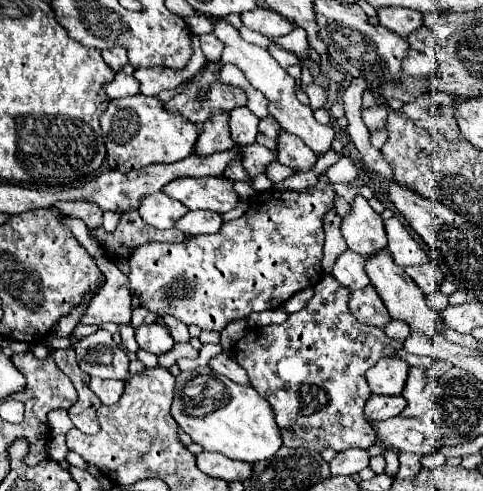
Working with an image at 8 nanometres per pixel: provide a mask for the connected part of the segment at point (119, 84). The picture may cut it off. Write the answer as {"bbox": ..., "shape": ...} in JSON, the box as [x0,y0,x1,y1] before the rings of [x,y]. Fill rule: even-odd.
{"bbox":[105,74,139,98],"shape":[[[115,74],[115,80],[105,84],[105,92],[109,98],[125,98],[139,92],[139,82],[127,74]]]}

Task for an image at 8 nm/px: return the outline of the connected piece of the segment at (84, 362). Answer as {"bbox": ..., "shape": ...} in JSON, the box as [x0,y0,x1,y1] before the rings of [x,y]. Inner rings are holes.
{"bbox":[75,330,129,380],"shape":[[[105,330],[95,332],[79,342],[75,342],[77,362],[83,372],[89,376],[99,378],[113,378],[113,380],[127,380],[129,372],[129,358],[127,354],[115,344],[113,336]]]}

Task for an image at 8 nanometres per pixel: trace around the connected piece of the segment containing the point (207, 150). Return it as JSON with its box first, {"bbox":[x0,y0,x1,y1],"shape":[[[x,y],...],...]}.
{"bbox":[195,112,235,156],"shape":[[[221,112],[221,114],[215,114],[213,118],[209,118],[205,124],[203,124],[203,132],[195,144],[195,154],[203,154],[203,156],[209,156],[209,154],[215,154],[219,150],[227,150],[227,148],[233,148],[235,144],[231,142],[229,138],[229,128],[227,128],[227,114],[229,112]]]}

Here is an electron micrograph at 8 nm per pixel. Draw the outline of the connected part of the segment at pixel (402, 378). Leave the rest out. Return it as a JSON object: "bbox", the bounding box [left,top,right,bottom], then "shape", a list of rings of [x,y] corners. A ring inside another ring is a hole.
{"bbox":[367,358,409,396],"shape":[[[383,358],[369,372],[367,382],[373,394],[399,396],[403,392],[403,384],[407,382],[409,364],[401,358]]]}

